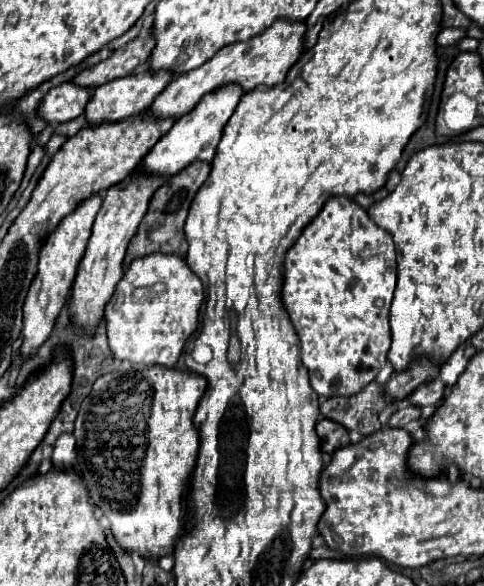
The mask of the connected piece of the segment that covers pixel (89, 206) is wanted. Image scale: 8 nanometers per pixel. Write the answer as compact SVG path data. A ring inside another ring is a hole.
M99 195L85 199L71 215L67 215L59 223L59 227L47 237L47 241L41 247L39 271L29 287L29 293L27 293L25 305L23 305L23 329L21 329L21 337L23 337L21 359L23 361L31 359L39 351L39 347L49 339L49 335L53 331L55 319L59 317L59 313L65 305L65 299L71 291L71 285L73 285L73 279L77 273L77 265L85 253L85 247L87 247L87 241L91 235L91 225L95 221L101 201L103 199Z

